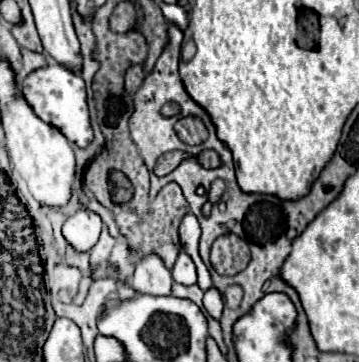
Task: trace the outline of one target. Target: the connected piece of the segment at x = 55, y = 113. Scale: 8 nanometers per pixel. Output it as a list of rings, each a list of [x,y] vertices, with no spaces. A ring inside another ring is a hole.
[[[51,63],[45,67],[45,71],[33,73],[33,89],[35,89],[33,109],[37,109],[37,117],[49,125],[55,125],[75,147],[85,149],[93,141],[93,129],[89,123],[89,109],[87,109],[87,95],[85,95],[85,81],[77,73]]]

